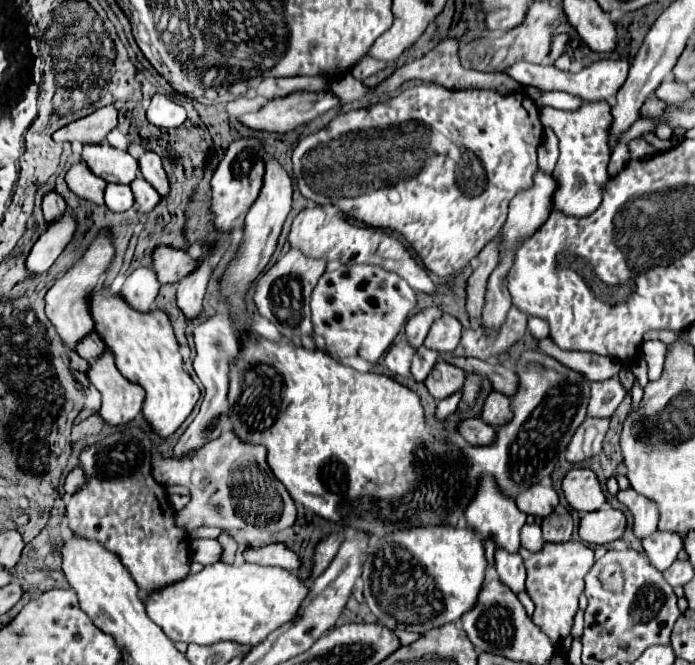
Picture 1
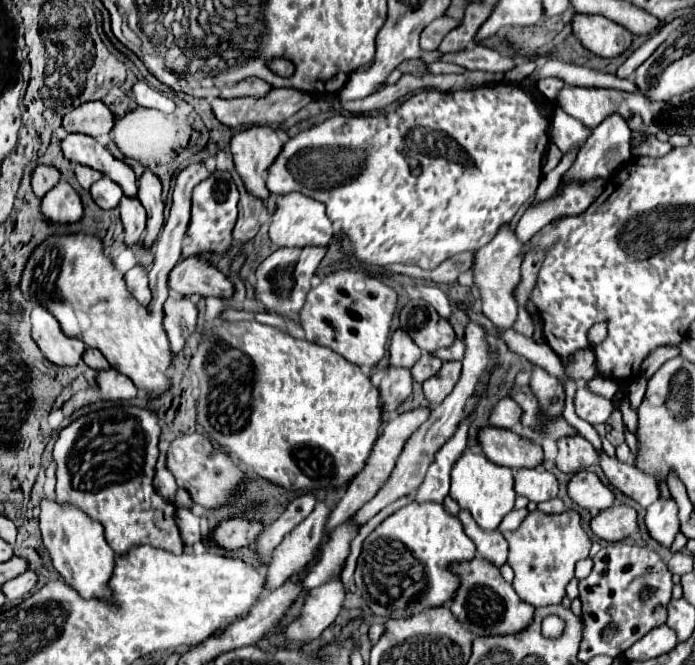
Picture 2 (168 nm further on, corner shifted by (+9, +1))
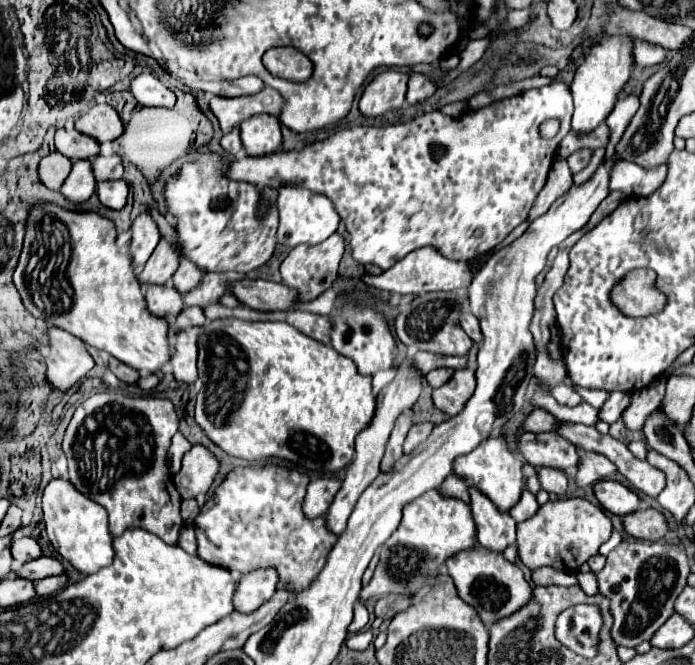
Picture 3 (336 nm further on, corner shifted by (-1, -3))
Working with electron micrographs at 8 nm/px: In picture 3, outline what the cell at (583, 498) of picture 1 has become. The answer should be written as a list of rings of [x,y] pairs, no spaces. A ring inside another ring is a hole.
[[[601,480],[593,486],[593,492],[595,492],[595,498],[599,500],[601,508],[611,514],[625,516],[639,508],[639,496],[619,482]]]

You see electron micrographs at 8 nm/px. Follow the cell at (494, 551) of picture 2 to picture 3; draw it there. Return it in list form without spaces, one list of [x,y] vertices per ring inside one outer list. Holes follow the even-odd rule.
[[[473,486],[469,506],[477,524],[477,540],[483,548],[503,552],[507,546],[515,544],[515,520],[509,514],[499,514]]]

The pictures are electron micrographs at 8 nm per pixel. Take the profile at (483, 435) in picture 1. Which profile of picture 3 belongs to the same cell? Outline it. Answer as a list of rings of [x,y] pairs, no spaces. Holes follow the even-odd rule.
[[[523,432],[517,438],[521,456],[531,466],[549,466],[549,468],[575,468],[579,462],[577,448],[571,446],[565,438],[559,438],[555,432]]]

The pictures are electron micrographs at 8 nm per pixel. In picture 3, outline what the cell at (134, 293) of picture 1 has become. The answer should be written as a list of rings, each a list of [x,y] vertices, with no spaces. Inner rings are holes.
[[[143,284],[145,290],[145,300],[149,306],[149,312],[155,316],[169,316],[169,314],[179,314],[183,308],[181,294],[167,284]]]

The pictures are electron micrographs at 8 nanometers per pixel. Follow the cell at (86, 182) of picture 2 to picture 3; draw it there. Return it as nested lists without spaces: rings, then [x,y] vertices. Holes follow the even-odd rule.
[[[95,156],[93,158],[93,176],[97,182],[105,182],[105,180],[119,180],[123,176],[123,164],[119,156]]]

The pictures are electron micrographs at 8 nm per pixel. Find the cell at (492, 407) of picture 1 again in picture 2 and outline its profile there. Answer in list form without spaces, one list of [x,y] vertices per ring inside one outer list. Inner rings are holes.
[[[503,398],[503,400],[499,400],[499,404],[493,408],[489,422],[491,422],[491,426],[511,430],[511,428],[515,428],[515,426],[519,424],[521,414],[523,414],[523,410],[517,406],[517,402],[515,402],[513,398]]]

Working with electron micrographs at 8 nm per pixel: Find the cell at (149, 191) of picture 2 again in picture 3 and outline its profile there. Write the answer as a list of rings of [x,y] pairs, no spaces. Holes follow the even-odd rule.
[[[161,238],[161,242],[155,248],[155,252],[147,260],[145,270],[141,272],[141,282],[167,284],[171,280],[171,276],[175,274],[177,266],[179,266],[177,252],[171,250],[171,244],[165,238]]]

